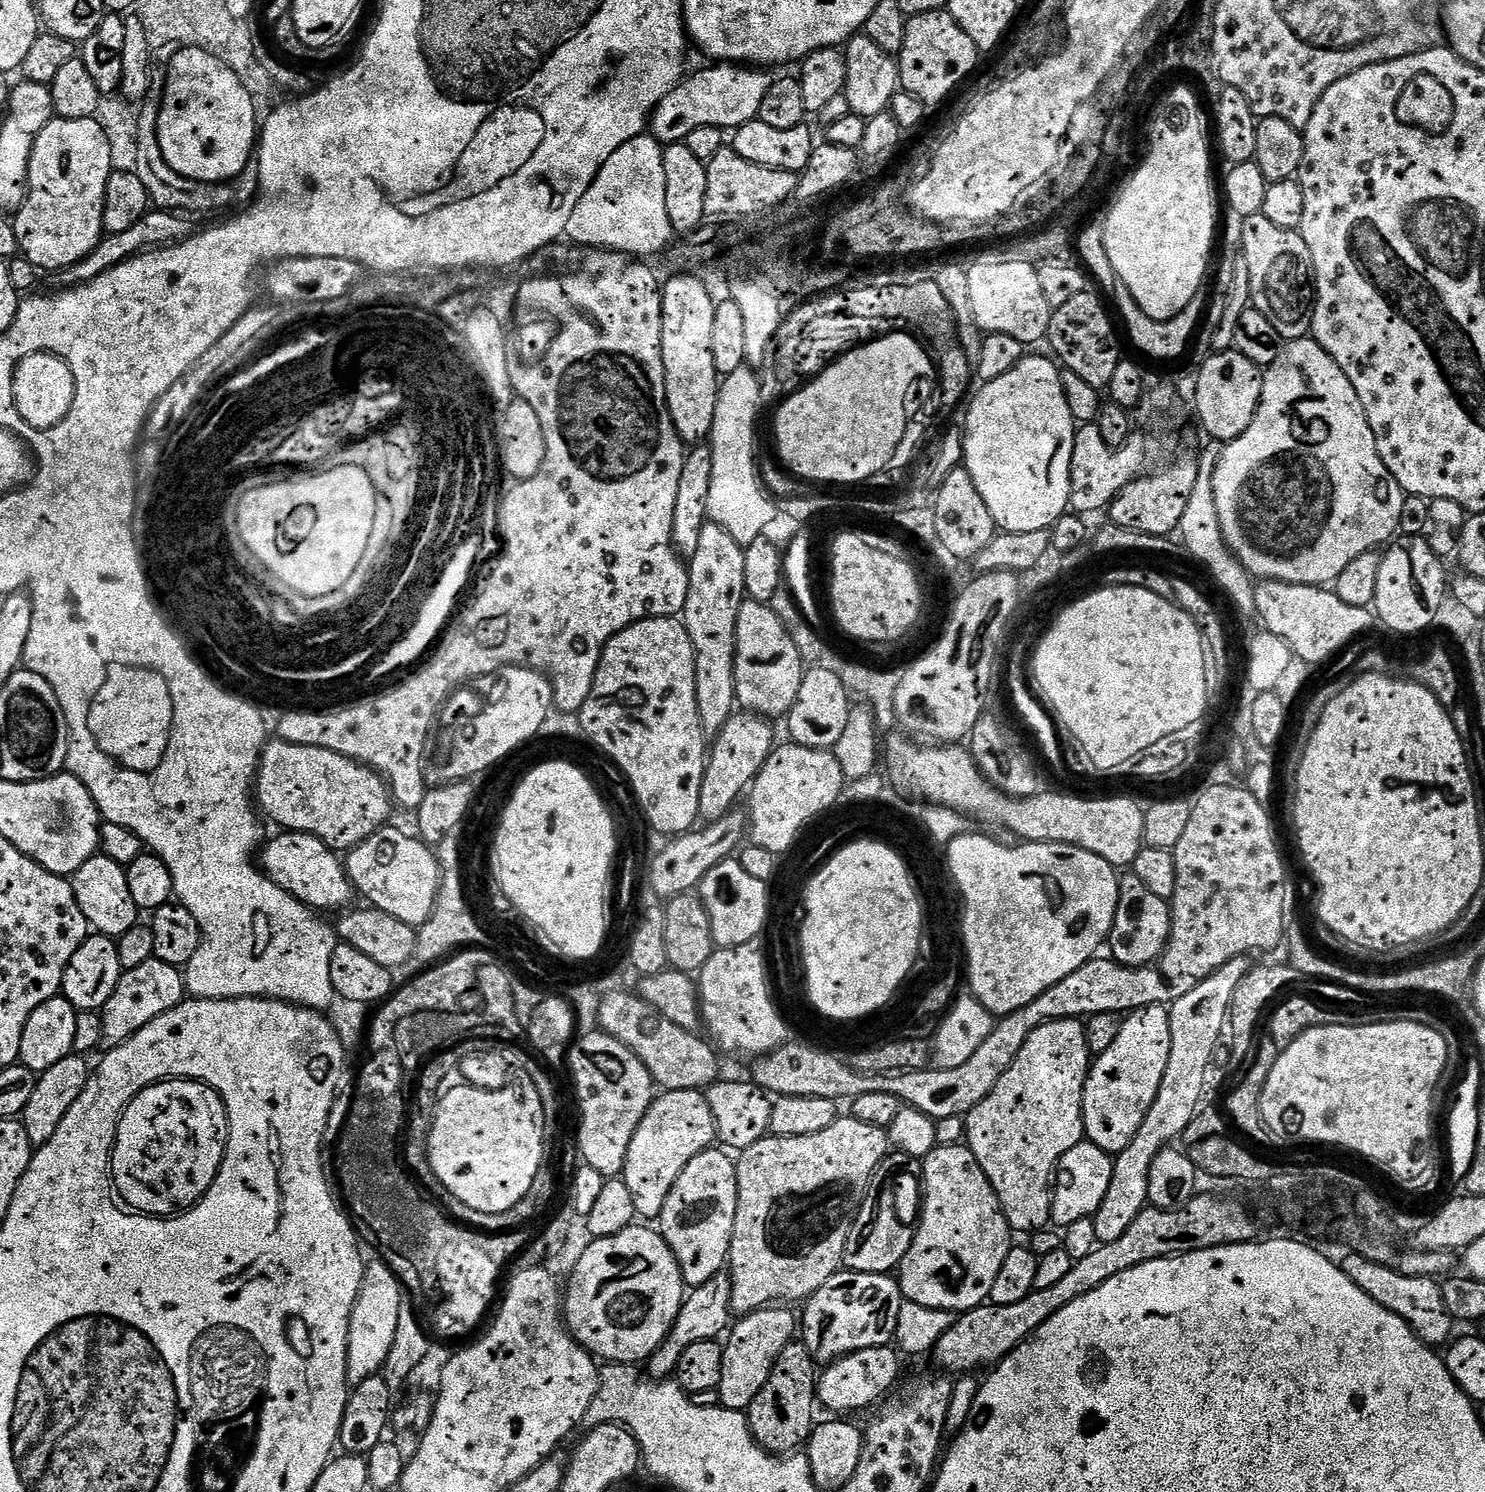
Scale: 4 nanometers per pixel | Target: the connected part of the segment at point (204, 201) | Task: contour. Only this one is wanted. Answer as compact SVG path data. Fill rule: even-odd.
M160 58L153 59L150 70L150 90L146 90L138 108L138 155L136 157L136 171L141 173L151 205L159 211L186 214L193 214L192 212L208 214L228 210L241 203L245 206L249 205L259 195L260 164L257 159L249 160L242 174L236 176L235 180L219 184L204 184L196 180L187 180L177 174L166 162L162 154L162 146L158 142L156 124L160 121L160 104L164 100L164 83L167 81L168 64L160 61Z

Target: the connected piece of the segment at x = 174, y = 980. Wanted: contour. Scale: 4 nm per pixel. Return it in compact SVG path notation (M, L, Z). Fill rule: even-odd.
M153 958L150 962L142 962L142 966L134 966L129 972L121 971L120 981L110 994L110 1002L100 1012L104 1023L104 1044L108 1048L117 1048L126 1042L142 1026L154 1022L158 1014L166 1014L166 1010L174 1010L174 1006L183 1004L186 999L186 976L175 964L167 964Z

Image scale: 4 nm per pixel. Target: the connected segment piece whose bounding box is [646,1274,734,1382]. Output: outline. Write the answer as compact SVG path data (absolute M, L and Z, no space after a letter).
M731 1275L715 1276L710 1278L710 1282L691 1289L684 1297L684 1305L680 1307L680 1313L671 1334L665 1338L660 1349L652 1355L652 1359L647 1361L647 1375L657 1382L667 1381L676 1371L678 1358L686 1354L689 1346L694 1346L694 1342L699 1340L720 1340L729 1331L733 1320Z

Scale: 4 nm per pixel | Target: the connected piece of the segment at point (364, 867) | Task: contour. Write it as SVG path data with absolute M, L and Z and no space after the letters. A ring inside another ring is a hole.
M392 827L380 828L347 853L348 879L352 881L353 889L368 899L365 901L371 907L394 914L394 918L407 924L419 926L432 917L440 893L440 862L437 853L423 840Z

